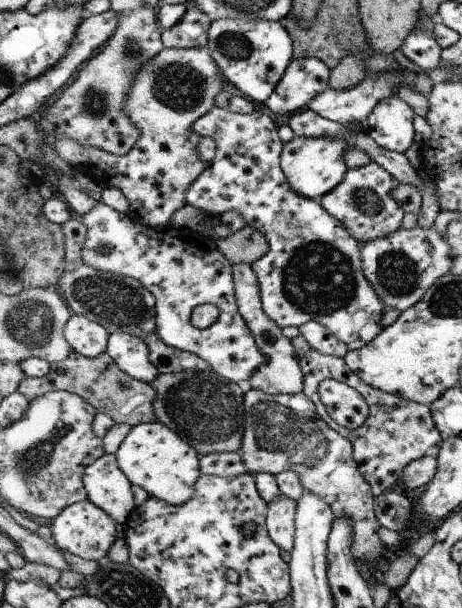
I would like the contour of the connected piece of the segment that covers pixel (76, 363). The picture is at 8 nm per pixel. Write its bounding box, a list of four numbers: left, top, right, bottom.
[17,351,157,427]

